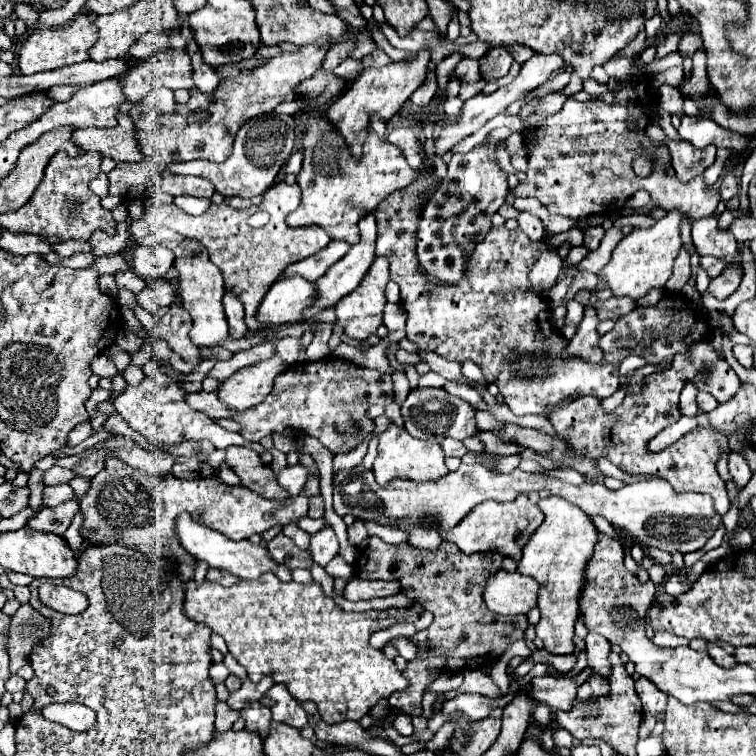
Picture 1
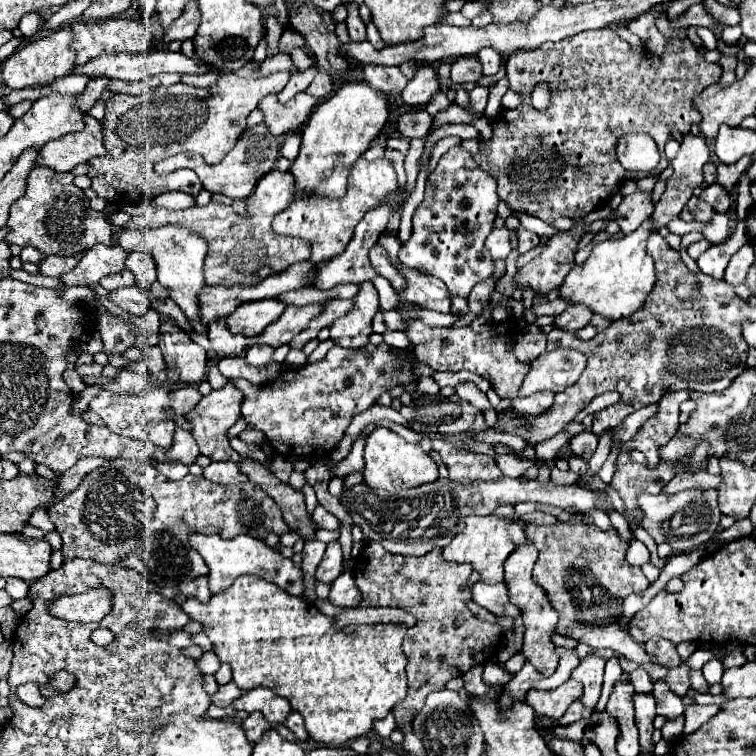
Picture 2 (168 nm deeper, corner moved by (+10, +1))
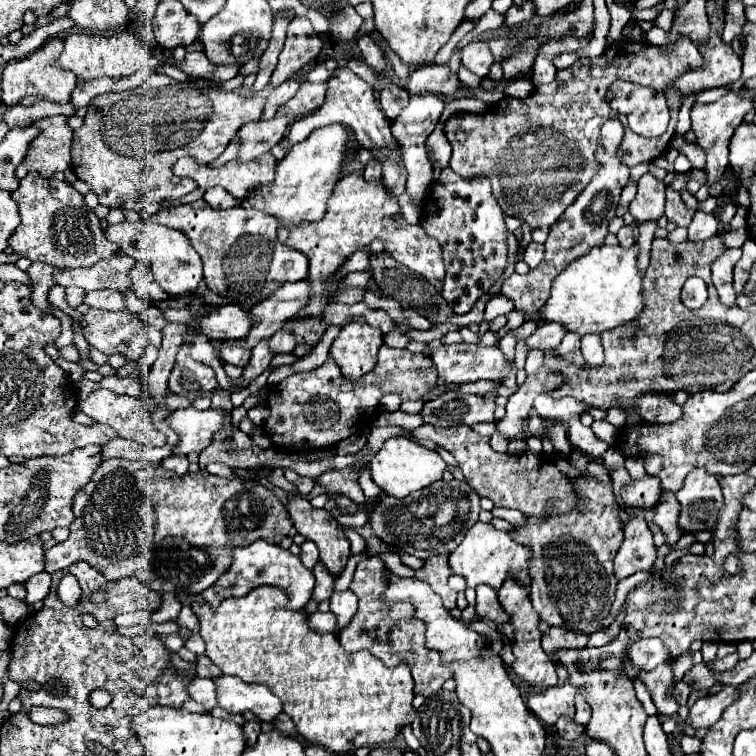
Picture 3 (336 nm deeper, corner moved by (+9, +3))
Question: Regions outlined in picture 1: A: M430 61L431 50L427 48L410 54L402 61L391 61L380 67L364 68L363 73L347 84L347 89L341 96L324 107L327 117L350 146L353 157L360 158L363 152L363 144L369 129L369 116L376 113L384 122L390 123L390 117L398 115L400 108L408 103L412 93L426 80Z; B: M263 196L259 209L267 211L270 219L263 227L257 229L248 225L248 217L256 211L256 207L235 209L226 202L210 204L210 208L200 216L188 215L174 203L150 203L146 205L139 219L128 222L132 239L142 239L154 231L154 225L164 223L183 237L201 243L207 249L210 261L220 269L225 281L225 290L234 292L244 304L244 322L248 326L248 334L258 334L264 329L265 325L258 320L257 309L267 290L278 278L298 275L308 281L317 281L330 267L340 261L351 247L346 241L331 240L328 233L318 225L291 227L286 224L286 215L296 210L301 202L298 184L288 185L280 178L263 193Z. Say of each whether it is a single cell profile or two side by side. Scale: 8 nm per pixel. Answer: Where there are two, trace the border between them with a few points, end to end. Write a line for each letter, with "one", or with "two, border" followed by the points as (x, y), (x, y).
A: one
B: two, border (331, 240), (312, 255), (291, 264), (283, 272), (283, 275)

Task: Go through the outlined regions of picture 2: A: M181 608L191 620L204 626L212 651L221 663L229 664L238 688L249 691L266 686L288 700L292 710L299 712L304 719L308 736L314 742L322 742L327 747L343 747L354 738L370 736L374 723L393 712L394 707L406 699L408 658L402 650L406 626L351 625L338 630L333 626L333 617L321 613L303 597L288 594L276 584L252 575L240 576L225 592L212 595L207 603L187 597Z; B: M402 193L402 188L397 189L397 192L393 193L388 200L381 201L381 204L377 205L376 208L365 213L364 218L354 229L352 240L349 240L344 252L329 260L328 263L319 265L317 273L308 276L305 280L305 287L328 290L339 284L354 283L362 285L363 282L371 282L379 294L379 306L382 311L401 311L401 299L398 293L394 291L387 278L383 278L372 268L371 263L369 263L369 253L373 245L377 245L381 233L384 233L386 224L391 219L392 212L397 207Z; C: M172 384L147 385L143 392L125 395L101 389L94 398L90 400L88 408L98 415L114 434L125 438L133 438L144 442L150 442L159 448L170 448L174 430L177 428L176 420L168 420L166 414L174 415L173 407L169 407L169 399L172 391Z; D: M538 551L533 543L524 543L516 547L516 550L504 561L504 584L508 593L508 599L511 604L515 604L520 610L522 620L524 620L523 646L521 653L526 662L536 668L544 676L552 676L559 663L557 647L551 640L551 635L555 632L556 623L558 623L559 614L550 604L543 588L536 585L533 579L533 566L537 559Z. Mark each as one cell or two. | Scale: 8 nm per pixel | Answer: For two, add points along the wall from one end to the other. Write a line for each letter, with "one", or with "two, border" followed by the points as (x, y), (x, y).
A: one
B: one
C: one
D: one

